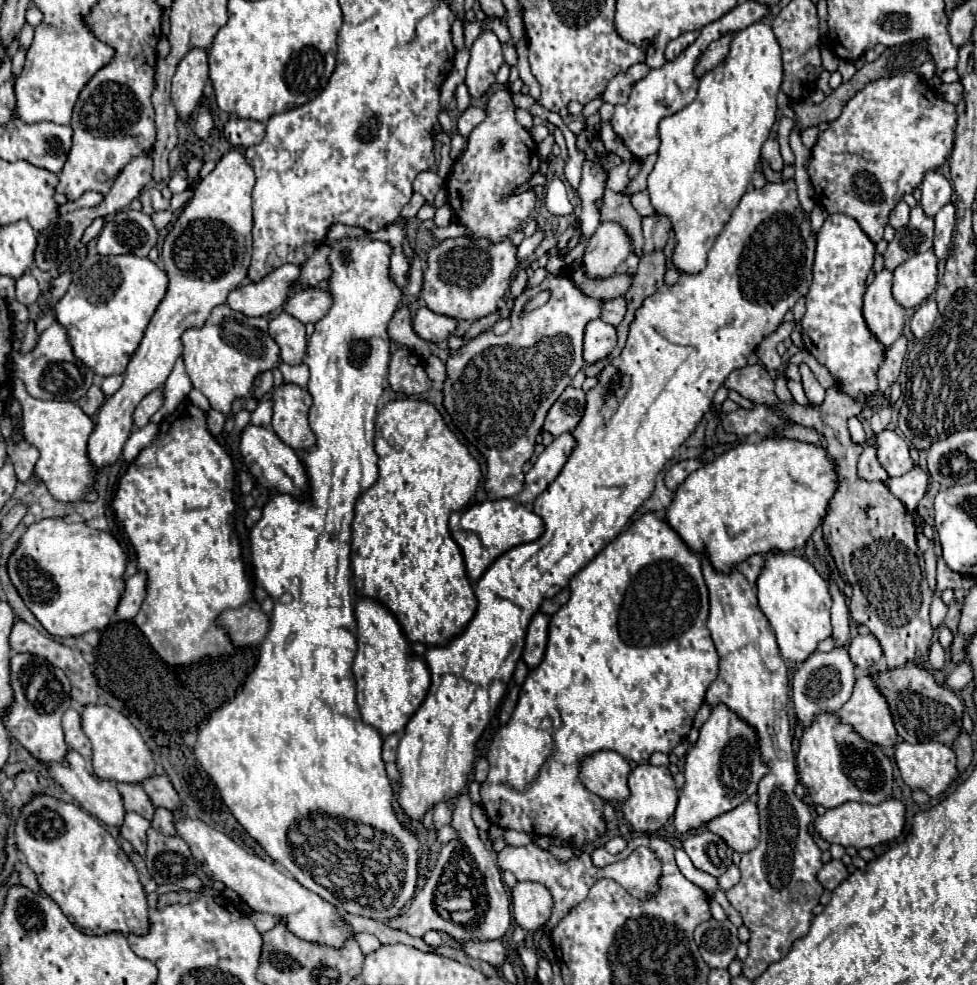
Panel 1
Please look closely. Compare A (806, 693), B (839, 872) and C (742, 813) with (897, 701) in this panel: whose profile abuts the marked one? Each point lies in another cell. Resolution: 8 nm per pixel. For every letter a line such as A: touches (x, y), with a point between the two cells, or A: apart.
A: apart
B: apart
C: apart

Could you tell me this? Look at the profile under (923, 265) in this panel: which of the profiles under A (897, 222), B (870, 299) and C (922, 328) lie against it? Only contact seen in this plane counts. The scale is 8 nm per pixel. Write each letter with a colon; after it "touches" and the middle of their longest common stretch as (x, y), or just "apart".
A: apart
B: touches (892, 295)
C: touches (921, 302)

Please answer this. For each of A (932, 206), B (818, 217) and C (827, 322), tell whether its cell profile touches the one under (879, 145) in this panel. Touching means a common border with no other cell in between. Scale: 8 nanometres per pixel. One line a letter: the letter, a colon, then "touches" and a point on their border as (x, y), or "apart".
A: touches (924, 176)
B: touches (822, 207)
C: touches (856, 222)

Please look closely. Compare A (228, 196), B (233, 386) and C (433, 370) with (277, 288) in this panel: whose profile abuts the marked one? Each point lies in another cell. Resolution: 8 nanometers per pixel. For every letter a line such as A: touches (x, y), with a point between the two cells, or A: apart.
A: touches (232, 289)
B: touches (243, 312)
C: apart

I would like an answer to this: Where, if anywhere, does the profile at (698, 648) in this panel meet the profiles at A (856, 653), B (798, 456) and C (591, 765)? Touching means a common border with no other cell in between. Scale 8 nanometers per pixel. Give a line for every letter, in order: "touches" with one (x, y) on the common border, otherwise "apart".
A: apart
B: touches (680, 536)
C: touches (608, 749)

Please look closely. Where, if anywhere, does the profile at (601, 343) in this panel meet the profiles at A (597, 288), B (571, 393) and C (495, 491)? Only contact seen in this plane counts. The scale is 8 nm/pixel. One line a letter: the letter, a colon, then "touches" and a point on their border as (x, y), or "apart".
A: apart
B: apart
C: touches (583, 338)

